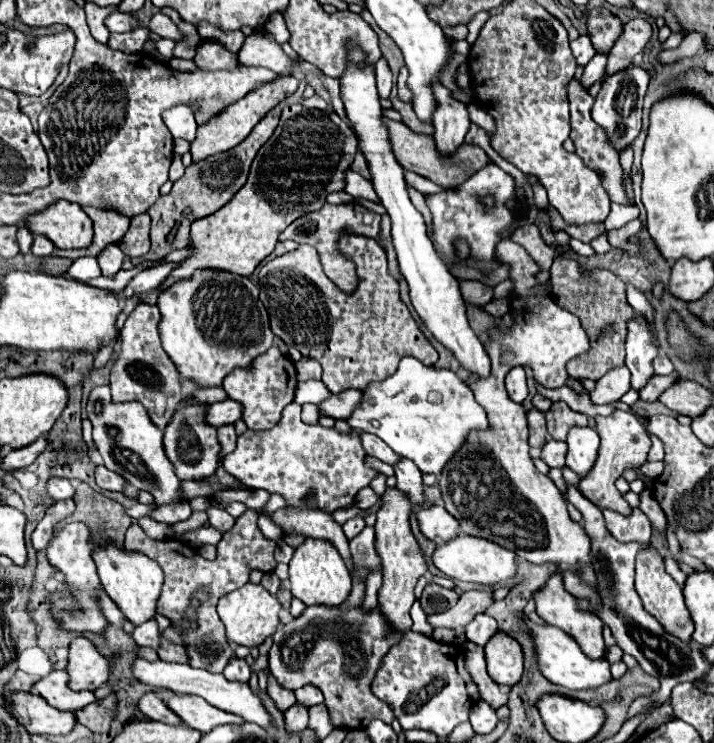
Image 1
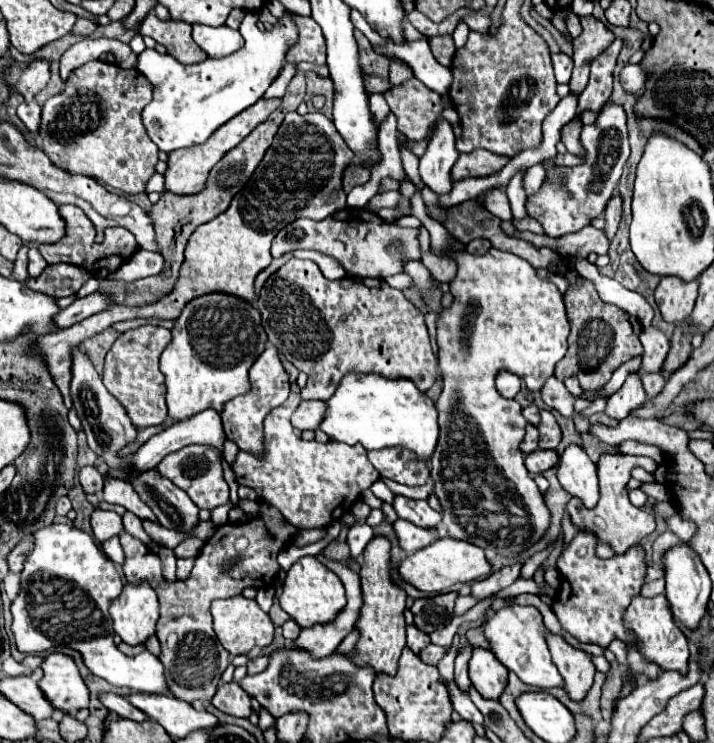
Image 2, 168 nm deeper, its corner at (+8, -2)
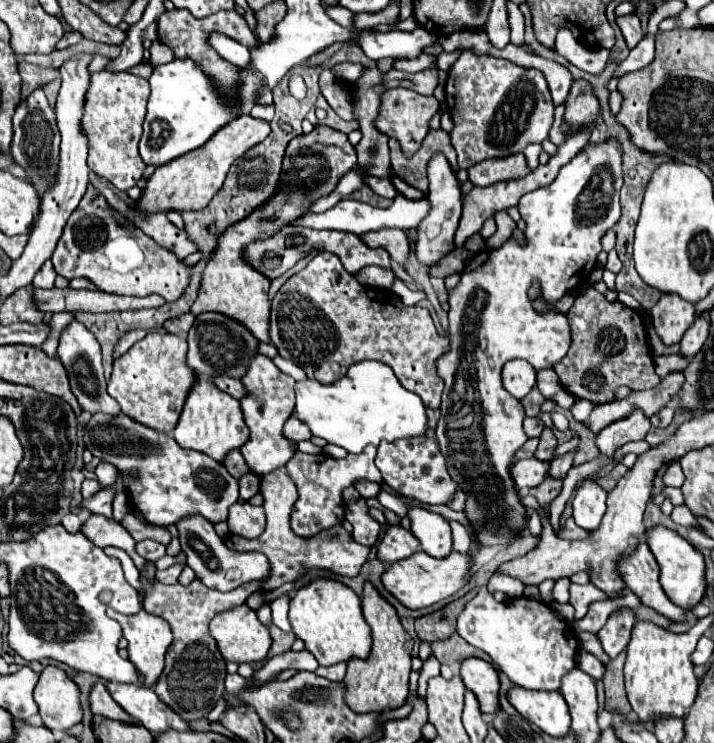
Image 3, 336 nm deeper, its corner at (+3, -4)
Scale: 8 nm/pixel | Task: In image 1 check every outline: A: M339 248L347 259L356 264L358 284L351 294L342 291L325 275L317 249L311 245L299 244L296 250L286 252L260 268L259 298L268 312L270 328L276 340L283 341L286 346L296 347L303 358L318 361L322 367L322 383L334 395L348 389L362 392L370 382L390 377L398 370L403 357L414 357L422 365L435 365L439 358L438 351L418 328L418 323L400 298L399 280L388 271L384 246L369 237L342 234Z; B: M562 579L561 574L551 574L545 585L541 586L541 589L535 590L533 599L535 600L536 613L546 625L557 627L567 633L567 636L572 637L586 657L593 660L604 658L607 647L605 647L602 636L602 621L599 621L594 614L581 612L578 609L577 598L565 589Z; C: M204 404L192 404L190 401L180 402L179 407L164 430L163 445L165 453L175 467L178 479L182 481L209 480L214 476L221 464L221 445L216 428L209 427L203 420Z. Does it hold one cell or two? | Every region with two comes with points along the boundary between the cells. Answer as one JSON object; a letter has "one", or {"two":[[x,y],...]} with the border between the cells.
{"A":"one","B":"one","C":"one"}

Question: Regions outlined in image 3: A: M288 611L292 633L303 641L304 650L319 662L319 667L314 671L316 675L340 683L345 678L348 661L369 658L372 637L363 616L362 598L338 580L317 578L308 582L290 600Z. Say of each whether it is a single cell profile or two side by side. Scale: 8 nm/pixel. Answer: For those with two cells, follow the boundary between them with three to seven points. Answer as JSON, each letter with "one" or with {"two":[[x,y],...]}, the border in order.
{"A":{"two":[[345,664],[341,661],[328,666],[319,666]]}}

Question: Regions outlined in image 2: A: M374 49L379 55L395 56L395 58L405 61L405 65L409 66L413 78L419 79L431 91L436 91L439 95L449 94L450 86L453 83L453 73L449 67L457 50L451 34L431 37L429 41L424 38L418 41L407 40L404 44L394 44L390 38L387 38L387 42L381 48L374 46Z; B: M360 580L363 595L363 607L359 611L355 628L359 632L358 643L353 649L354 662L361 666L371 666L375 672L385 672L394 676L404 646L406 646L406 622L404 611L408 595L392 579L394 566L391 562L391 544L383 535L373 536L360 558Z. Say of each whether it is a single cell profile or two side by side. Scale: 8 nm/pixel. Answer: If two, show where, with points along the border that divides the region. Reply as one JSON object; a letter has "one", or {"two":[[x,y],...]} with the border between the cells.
{"A":{"two":[[429,41],[429,48],[433,56],[448,68]]},"B":"one"}

